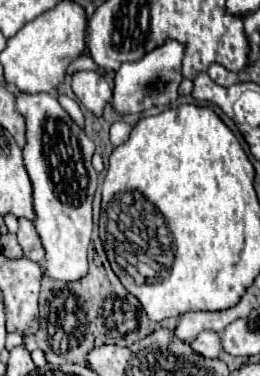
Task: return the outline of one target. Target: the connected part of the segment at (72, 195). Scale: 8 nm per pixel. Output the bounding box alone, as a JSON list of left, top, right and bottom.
[16,93,98,281]

